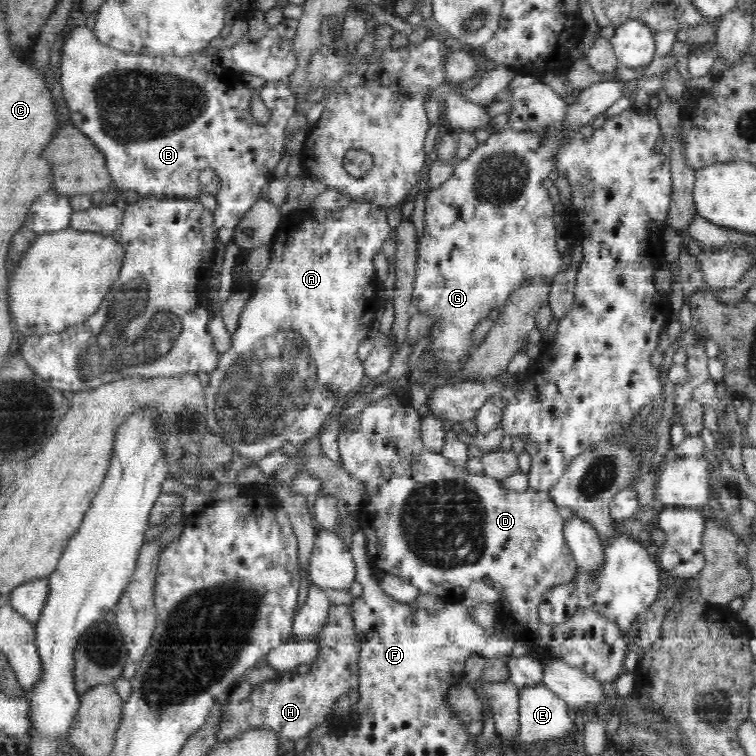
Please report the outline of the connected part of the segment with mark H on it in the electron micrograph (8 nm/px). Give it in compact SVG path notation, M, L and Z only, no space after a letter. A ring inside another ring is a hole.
M334 605L328 608L328 616L324 628L312 637L320 643L320 654L311 662L310 672L300 674L296 671L286 672L272 681L267 681L261 685L256 685L248 698L244 698L238 704L230 704L227 699L220 701L223 704L223 715L220 722L221 731L218 732L218 742L232 740L238 734L250 730L254 725L266 727L273 730L282 738L282 743L289 741L302 740L306 736L313 735L314 732L321 730L324 726L329 726L333 721L334 708L338 698L349 695L358 689L358 666L357 652L359 646L355 642L355 632L352 626L349 605Z

